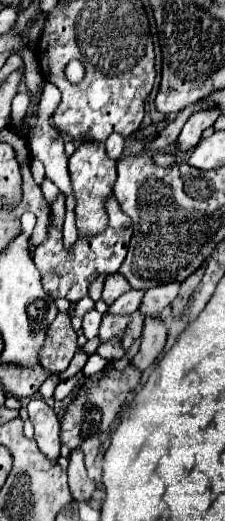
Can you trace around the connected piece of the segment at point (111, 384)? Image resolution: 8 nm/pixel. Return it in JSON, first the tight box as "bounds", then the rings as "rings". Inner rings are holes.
{"bounds":[61,366,141,468],"rings":[[[133,366],[125,368],[123,372],[113,368],[113,370],[101,372],[101,374],[103,374],[101,380],[97,380],[97,376],[87,378],[87,382],[79,388],[77,396],[67,406],[67,412],[61,420],[61,442],[69,440],[71,442],[69,448],[81,448],[83,454],[85,454],[85,466],[87,468],[93,466],[93,462],[99,454],[99,448],[101,448],[107,432],[111,430],[119,410],[125,406],[125,400],[129,398],[129,394],[133,394],[133,390],[137,388],[137,384],[141,380],[141,372],[135,370]],[[69,418],[71,418],[71,424],[69,424]],[[63,426],[67,426],[67,428],[63,428]],[[63,430],[67,430],[69,434],[63,436]]]}

